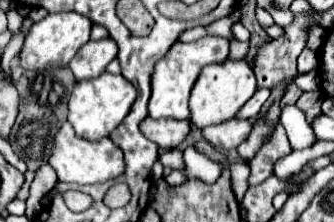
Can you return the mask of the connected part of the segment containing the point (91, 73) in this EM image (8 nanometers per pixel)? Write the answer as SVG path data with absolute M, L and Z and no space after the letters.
M107 37L107 39L85 43L71 59L69 67L77 81L93 79L101 75L109 65L109 61L113 61L115 57L117 57L117 43L111 37Z

